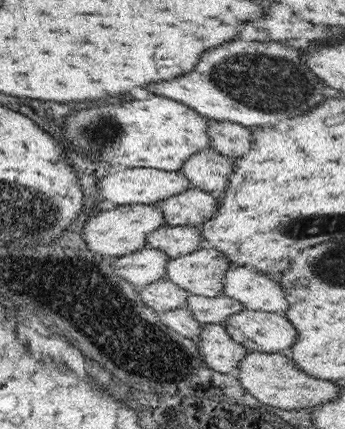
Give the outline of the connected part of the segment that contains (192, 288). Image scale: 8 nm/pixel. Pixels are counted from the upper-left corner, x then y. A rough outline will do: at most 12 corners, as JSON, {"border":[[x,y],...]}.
{"border":[[217,249],[168,259],[167,280],[190,295],[222,294],[231,268]]}

